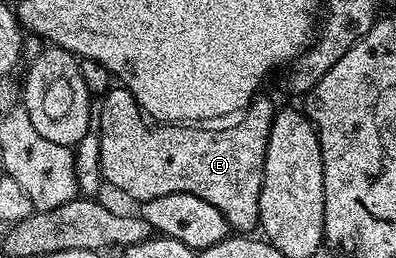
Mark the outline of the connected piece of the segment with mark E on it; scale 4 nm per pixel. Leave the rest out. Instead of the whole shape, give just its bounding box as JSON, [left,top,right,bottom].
[97,85,276,233]

